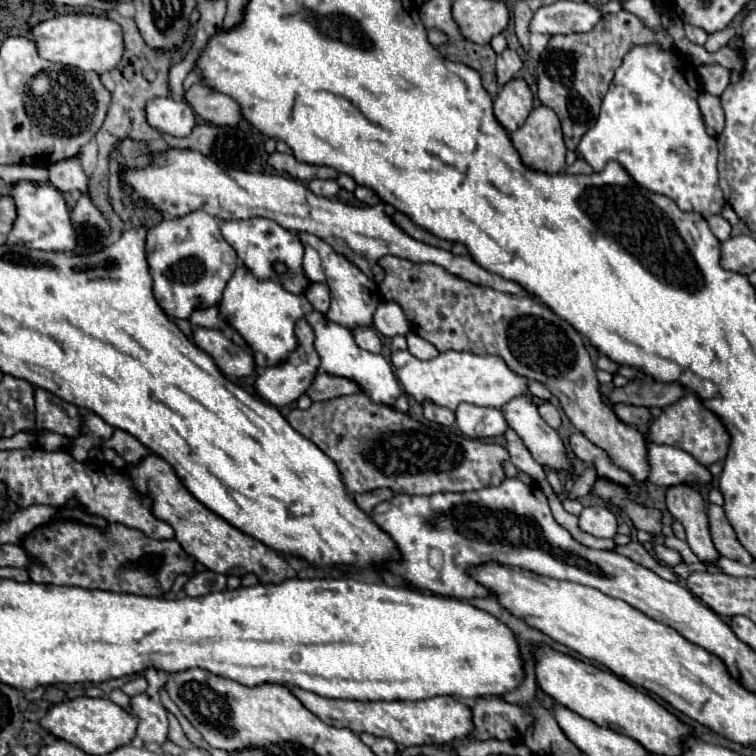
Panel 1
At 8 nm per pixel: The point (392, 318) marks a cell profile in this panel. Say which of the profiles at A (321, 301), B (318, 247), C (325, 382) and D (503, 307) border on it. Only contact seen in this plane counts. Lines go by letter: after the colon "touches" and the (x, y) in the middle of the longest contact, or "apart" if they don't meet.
A: apart
B: touches (374, 312)
C: apart
D: touches (403, 311)

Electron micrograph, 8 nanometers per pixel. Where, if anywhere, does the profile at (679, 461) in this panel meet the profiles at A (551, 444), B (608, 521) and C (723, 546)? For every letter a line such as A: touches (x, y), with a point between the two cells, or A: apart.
A: apart
B: apart
C: apart

